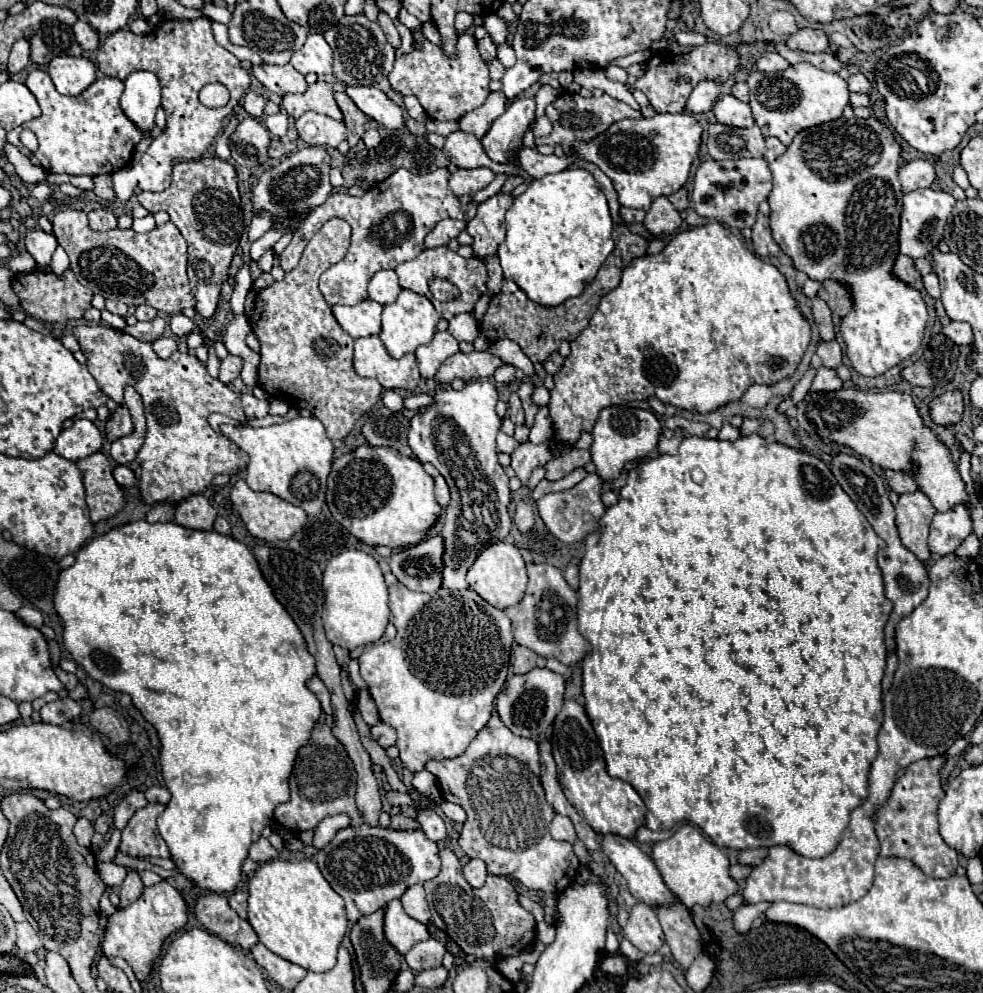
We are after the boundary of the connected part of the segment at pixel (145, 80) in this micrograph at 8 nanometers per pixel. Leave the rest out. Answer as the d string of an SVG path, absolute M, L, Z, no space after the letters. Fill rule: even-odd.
M146 70L132 72L126 78L126 88L120 98L124 114L142 130L152 130L154 114L160 106L160 82L158 76Z

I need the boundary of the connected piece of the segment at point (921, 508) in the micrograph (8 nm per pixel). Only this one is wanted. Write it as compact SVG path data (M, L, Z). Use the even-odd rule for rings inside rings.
M920 490L912 494L902 494L896 504L896 526L900 540L920 562L930 560L926 538L934 512L936 510L930 504L928 496Z

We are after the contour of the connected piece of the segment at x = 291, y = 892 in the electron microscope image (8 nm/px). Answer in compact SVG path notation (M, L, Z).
M268 860L260 864L248 886L248 922L260 942L280 958L312 972L328 972L336 964L338 946L348 920L338 896L312 860Z

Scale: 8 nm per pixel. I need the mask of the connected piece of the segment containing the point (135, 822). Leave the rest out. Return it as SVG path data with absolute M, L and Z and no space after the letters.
M148 804L140 808L122 830L120 850L128 856L142 858L170 858L170 850L156 828L156 818L164 812L162 804Z

